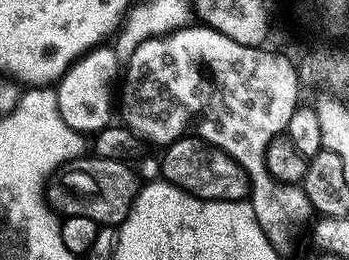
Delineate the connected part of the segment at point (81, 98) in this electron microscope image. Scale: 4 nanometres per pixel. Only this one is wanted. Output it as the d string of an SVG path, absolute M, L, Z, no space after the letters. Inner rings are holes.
M99 45L87 51L62 75L56 85L58 118L73 131L83 135L97 134L109 126L112 115L114 117L112 95L114 93L115 96L121 69L122 63L115 48Z

